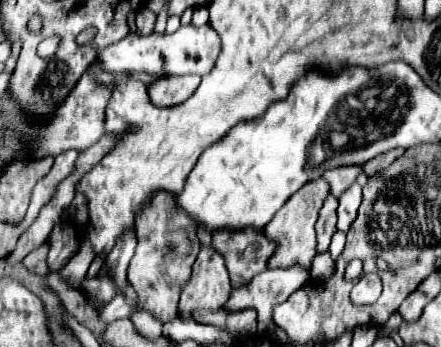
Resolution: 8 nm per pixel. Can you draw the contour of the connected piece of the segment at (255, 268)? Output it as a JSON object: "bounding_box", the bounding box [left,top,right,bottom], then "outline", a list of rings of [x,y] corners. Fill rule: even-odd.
{"bounding_box":[213,229,275,289],"outline":[[[255,229],[215,231],[213,247],[225,259],[233,289],[249,283],[255,275],[265,271],[265,263],[275,251],[275,243]]]}

